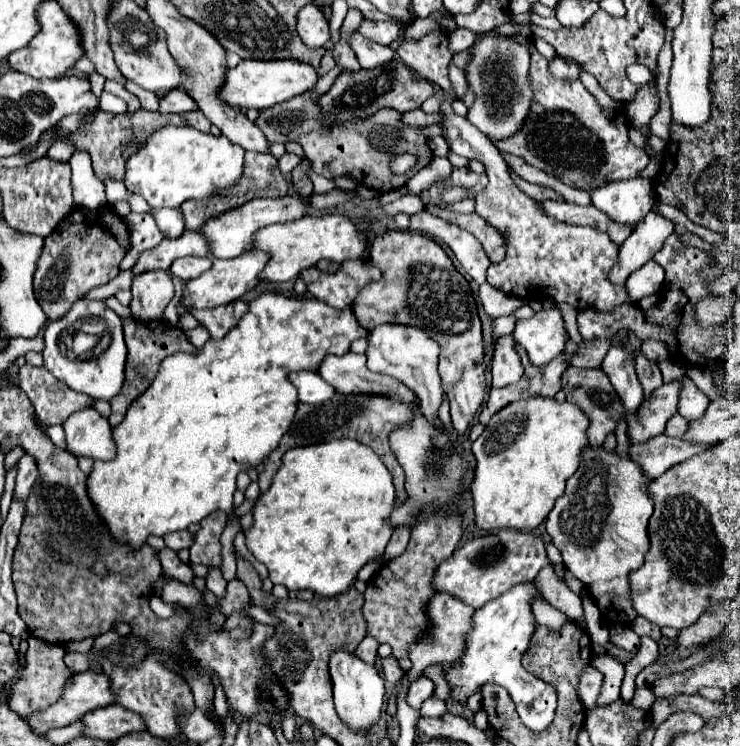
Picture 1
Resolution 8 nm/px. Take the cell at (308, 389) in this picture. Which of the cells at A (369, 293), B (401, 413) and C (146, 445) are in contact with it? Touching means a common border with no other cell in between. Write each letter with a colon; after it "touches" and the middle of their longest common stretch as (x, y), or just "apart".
A: apart
B: touches (318, 404)
C: touches (294, 384)

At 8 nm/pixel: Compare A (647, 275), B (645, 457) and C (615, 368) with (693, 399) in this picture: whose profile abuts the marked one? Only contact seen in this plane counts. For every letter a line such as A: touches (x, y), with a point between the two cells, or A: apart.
A: apart
B: apart
C: apart

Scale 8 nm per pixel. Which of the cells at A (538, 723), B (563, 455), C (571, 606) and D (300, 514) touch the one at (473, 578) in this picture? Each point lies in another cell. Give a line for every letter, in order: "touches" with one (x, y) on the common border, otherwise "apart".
A: touches (503, 594)
B: touches (508, 528)
C: touches (538, 572)
D: apart

